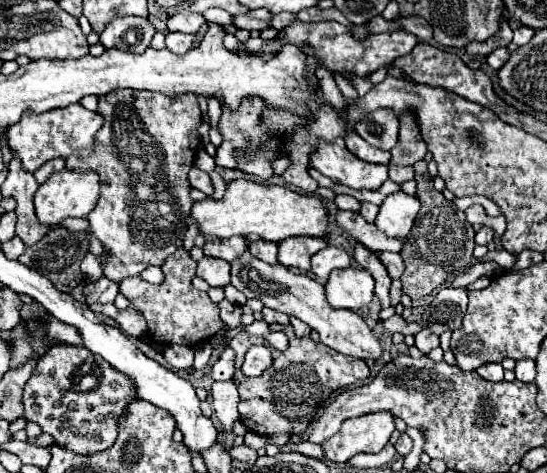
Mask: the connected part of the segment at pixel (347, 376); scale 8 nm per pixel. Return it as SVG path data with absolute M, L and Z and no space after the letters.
M271 324L271 330L281 330L289 338L287 352L279 352L271 348L273 354L273 366L263 372L257 378L249 378L243 372L235 372L233 382L239 388L239 414L241 422L247 426L247 430L261 434L261 436L273 436L281 432L291 434L303 434L309 428L309 422L317 416L317 410L321 404L339 388L351 386L357 380L369 378L369 368L365 362L355 358L345 358L343 354L337 354L335 350L329 350L329 346L307 338L297 338L293 332L293 326L287 324Z

